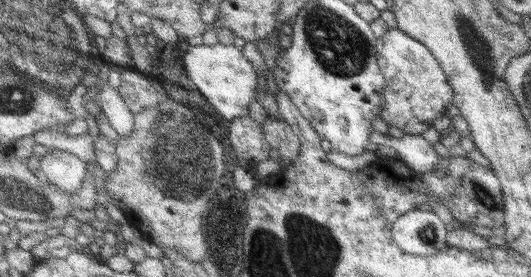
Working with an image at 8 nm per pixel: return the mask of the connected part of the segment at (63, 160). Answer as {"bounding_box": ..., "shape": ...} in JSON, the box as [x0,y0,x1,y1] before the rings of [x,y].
{"bounding_box":[44,150,88,193],"shape":[[[64,150],[48,152],[44,168],[50,182],[68,193],[82,190],[88,177],[88,164],[76,154]]]}

